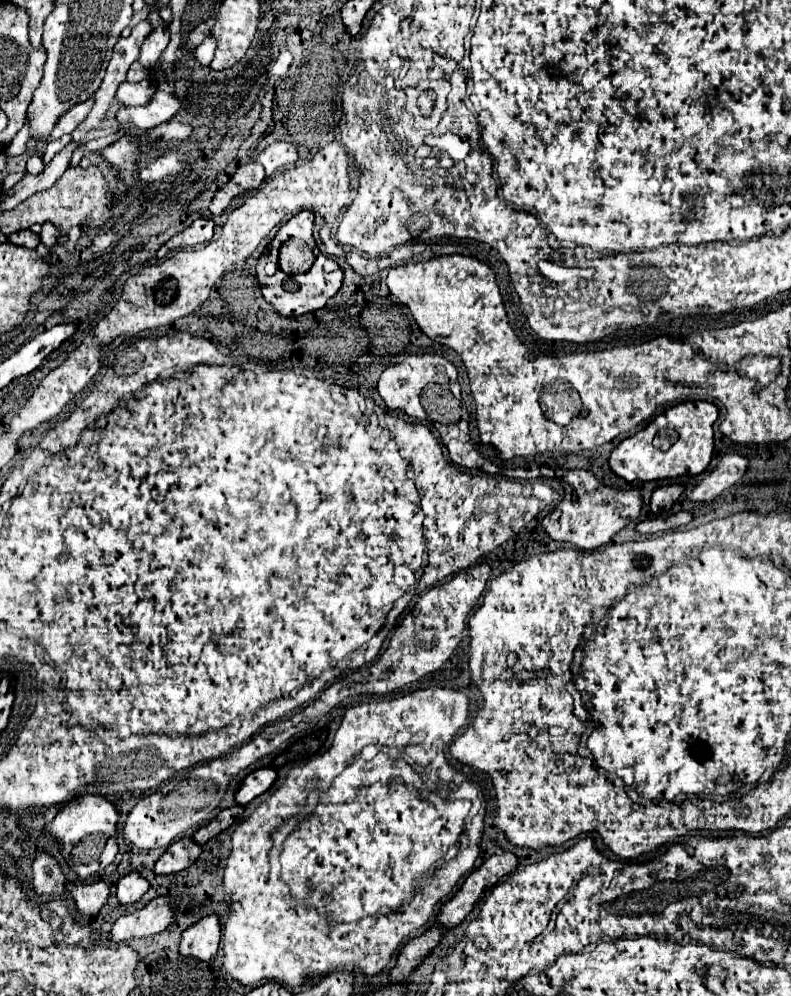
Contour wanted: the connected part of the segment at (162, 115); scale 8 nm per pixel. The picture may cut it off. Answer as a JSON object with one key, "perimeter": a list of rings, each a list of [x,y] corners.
{"perimeter":[[[158,90],[154,94],[154,100],[150,100],[150,104],[120,108],[116,114],[116,120],[126,130],[132,130],[132,128],[150,130],[154,126],[168,122],[178,110],[180,110],[180,102],[176,100],[176,96],[172,92]]]}

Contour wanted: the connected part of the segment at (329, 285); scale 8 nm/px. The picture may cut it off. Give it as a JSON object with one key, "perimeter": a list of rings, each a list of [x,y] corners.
{"perimeter":[[[316,256],[314,264],[310,266],[310,270],[296,274],[294,276],[298,288],[294,292],[288,292],[284,288],[276,288],[276,290],[268,290],[266,284],[262,286],[262,296],[266,298],[268,304],[272,304],[272,308],[282,314],[282,316],[298,316],[298,314],[306,314],[306,312],[314,312],[322,306],[326,306],[326,302],[340,290],[342,286],[342,268],[328,256]]]}

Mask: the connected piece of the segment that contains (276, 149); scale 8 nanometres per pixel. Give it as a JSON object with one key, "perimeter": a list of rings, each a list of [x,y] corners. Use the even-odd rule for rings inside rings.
{"perimeter":[[[276,140],[276,142],[268,144],[256,158],[256,162],[264,166],[266,176],[274,174],[276,170],[280,170],[284,166],[294,164],[296,160],[298,160],[296,146],[290,144],[290,142],[284,142],[284,140]]]}

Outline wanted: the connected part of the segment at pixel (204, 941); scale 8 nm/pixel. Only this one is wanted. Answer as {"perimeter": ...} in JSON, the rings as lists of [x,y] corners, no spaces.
{"perimeter":[[[206,916],[184,930],[178,952],[196,960],[210,960],[220,944],[220,922],[216,916]]]}

